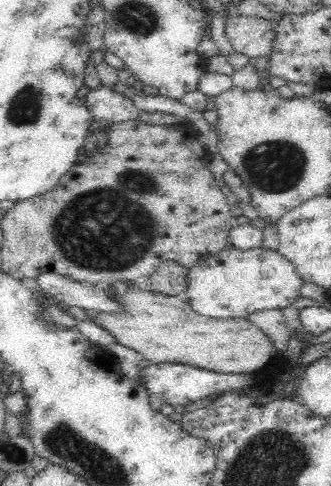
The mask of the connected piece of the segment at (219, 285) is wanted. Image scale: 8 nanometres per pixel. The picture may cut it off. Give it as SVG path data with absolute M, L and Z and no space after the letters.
M262 246L249 250L227 248L196 262L188 267L187 292L182 299L189 303L189 307L201 316L211 318L246 318L249 314L261 310L281 310L292 306L300 296L299 290L305 283L296 274L295 265L289 259L283 258L277 251L264 249Z

